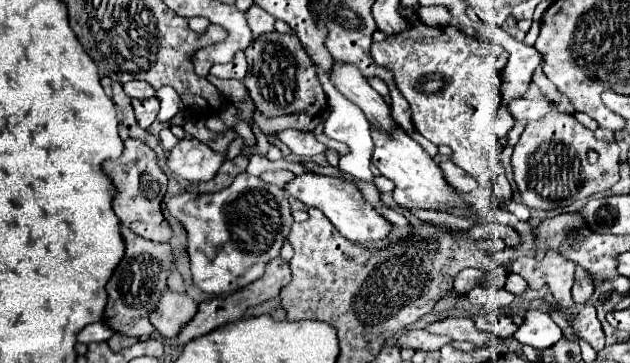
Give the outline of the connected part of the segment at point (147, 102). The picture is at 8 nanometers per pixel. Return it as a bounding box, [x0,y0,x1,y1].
[132,97,160,129]

